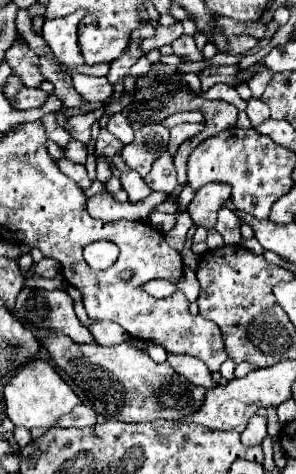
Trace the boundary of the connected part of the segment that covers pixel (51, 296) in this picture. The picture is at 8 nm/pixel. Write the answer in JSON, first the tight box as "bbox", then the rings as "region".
{"bbox":[16,288,94,344],"region":[[[22,288],[16,300],[16,312],[38,328],[58,330],[78,344],[94,342],[88,328],[78,322],[72,302],[74,300],[64,290]]]}

